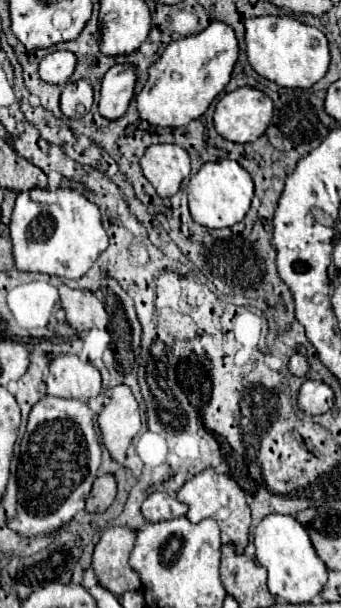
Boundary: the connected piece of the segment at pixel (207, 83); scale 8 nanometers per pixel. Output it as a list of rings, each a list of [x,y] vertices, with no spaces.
[[[212,22],[198,34],[170,42],[164,56],[148,70],[148,82],[136,98],[140,118],[156,126],[186,126],[200,118],[230,82],[236,60],[238,40],[232,26],[224,22]]]

